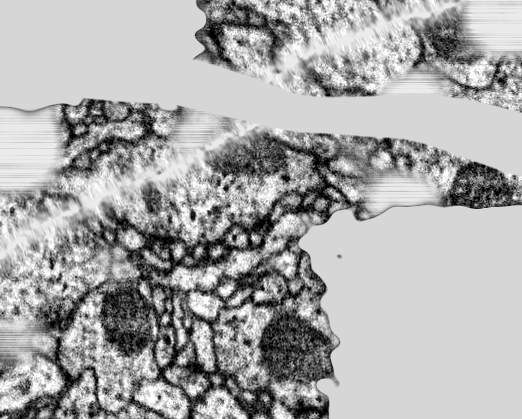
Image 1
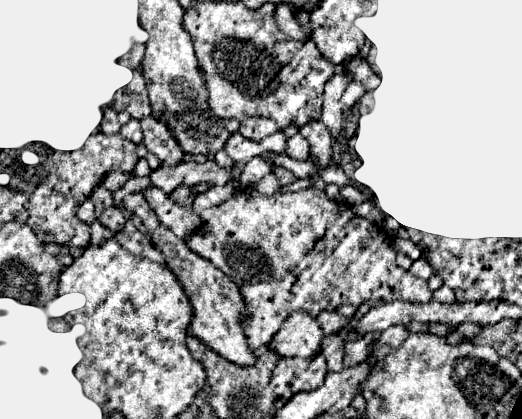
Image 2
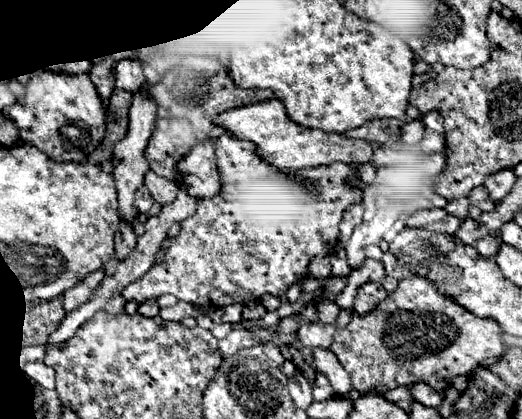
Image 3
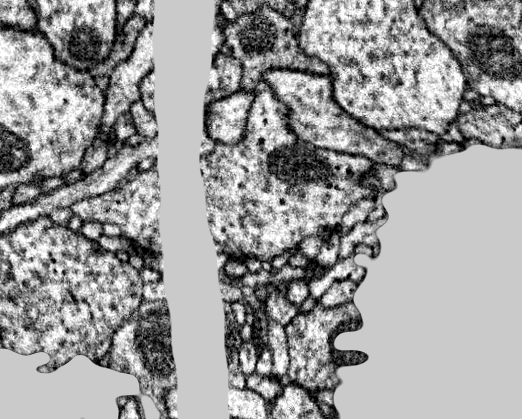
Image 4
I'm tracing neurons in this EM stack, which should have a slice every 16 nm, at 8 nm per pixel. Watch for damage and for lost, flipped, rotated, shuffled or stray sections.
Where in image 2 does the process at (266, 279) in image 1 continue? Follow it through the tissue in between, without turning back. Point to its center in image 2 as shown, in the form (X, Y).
(255, 128)

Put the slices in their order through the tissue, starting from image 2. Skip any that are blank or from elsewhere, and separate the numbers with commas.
2, 4, 3, 1

